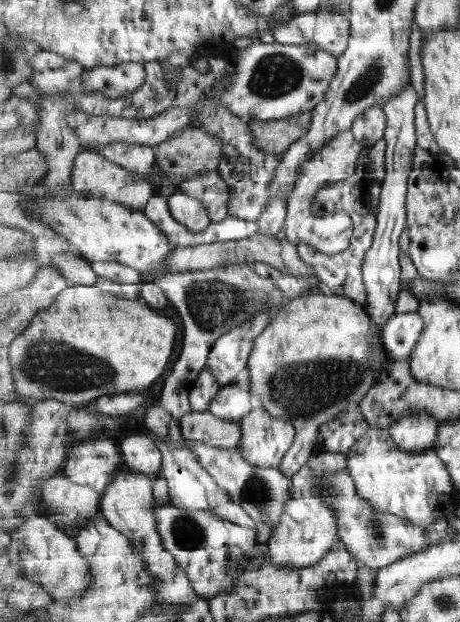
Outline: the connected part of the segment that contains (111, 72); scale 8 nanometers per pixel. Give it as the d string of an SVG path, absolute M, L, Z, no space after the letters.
M124 65L116 69L98 66L83 74L81 88L92 88L111 98L122 98L136 92L146 79L146 70L138 65Z

